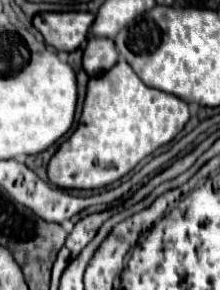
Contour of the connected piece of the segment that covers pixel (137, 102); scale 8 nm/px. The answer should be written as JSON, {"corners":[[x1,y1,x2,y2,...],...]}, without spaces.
{"corners":[[120,59,116,67,88,81,76,131,48,161,48,179,62,189,96,189,130,173,144,157,172,141,190,119,188,103,146,87,132,67]]}

